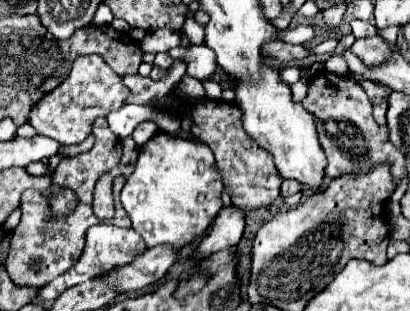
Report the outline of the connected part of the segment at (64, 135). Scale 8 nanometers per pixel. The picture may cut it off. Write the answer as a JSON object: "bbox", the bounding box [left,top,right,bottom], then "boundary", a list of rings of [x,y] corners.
{"bbox":[30,55,128,145],"boundary":[[[84,55],[74,61],[74,67],[66,81],[62,81],[52,93],[48,93],[40,103],[34,105],[30,113],[30,125],[46,137],[56,139],[60,145],[82,143],[98,117],[106,117],[110,111],[122,107],[128,89],[122,85],[120,75],[116,75],[100,55]]]}

